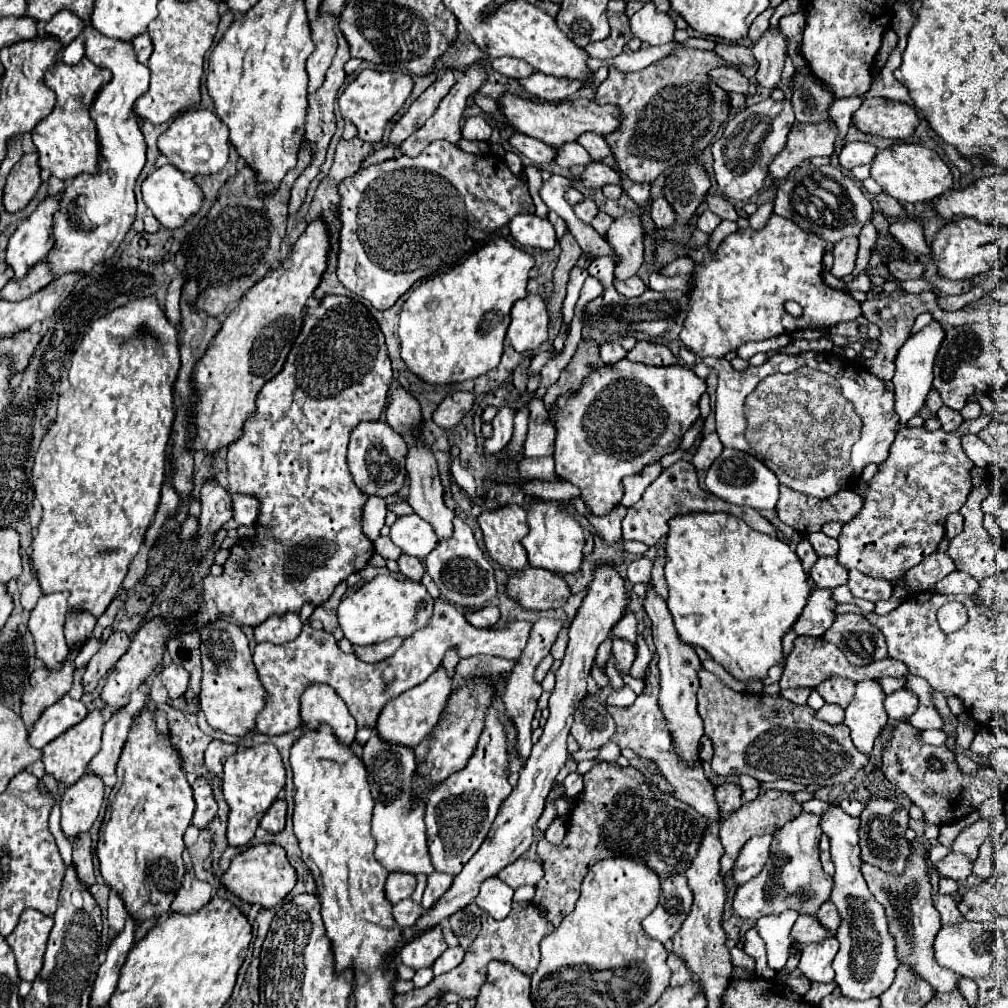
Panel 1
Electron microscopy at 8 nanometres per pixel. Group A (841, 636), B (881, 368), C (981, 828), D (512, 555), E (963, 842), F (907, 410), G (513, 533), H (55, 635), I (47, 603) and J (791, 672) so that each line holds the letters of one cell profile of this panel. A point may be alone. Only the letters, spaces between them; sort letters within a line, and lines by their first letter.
A
B
C E
D G
F
H I
J

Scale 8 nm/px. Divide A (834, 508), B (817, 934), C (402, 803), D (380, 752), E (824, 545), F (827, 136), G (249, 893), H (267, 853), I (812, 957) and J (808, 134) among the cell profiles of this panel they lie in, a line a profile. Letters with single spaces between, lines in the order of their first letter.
A
B
C D
E
F J
G H
I

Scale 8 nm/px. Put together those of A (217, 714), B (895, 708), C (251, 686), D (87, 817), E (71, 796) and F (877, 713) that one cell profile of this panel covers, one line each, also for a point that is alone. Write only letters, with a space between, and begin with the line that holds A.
A C
B
D E
F

